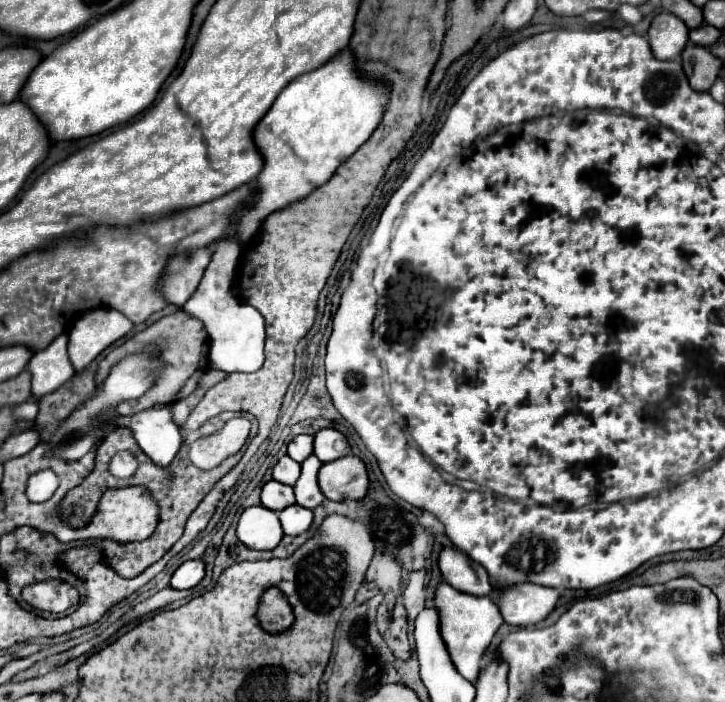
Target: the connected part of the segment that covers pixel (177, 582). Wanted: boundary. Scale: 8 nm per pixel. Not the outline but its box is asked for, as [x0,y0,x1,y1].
[170,560,204,590]

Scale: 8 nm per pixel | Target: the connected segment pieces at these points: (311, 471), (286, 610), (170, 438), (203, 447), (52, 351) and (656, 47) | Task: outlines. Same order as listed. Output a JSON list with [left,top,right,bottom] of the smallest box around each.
[[292,454,324,508],[258,588,294,634],[112,404,182,468],[188,420,250,468],[28,334,74,398],[648,12,688,60]]

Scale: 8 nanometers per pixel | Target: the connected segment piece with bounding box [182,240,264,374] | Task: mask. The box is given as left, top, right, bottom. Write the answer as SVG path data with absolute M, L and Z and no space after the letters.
M220 240L216 244L214 256L206 274L198 286L198 290L190 296L190 300L182 306L186 314L198 318L208 336L210 336L210 354L208 354L208 368L222 370L222 372L256 372L264 364L264 318L262 314L244 304L238 296L230 292L234 284L236 270L240 264L242 248L234 240Z

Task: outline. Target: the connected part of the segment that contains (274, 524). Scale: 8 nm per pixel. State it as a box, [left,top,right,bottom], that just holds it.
[236,506,284,550]

